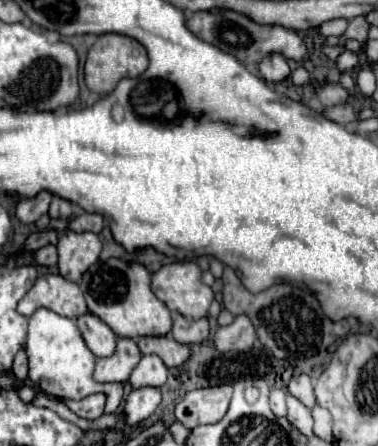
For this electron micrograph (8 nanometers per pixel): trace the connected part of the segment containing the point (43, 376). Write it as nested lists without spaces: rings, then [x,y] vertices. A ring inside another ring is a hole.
[[[39,308],[29,318],[29,336],[25,352],[29,358],[29,382],[33,382],[45,394],[67,400],[83,400],[91,394],[105,394],[107,405],[104,413],[113,414],[119,408],[123,398],[123,384],[119,384],[119,388],[105,388],[103,384],[93,380],[95,356],[85,346],[85,340],[73,320],[59,316],[47,308]]]

